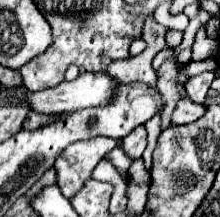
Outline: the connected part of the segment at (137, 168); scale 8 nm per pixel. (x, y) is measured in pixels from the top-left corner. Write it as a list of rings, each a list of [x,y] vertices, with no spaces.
[[[139,158],[139,160],[135,160],[135,162],[131,164],[129,174],[127,174],[127,180],[129,180],[129,184],[133,184],[133,186],[151,184],[151,178],[149,178],[149,176],[151,176],[151,174],[149,174],[149,170],[145,168],[143,158]]]

